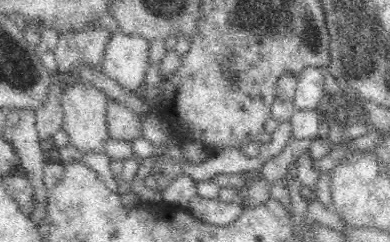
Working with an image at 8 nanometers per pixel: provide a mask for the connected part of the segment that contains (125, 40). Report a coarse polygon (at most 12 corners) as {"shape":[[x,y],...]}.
{"shape":[[117,31],[101,70],[137,91],[152,64],[151,41]]}

